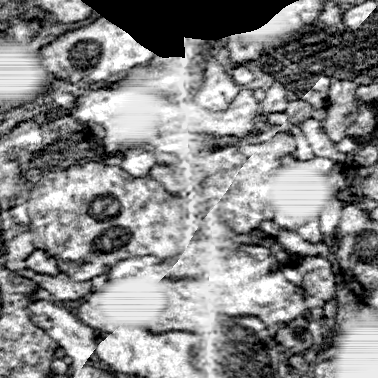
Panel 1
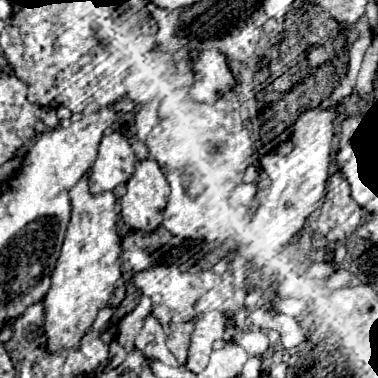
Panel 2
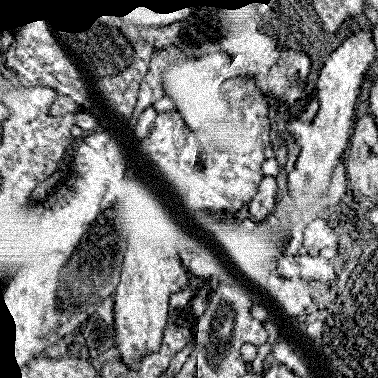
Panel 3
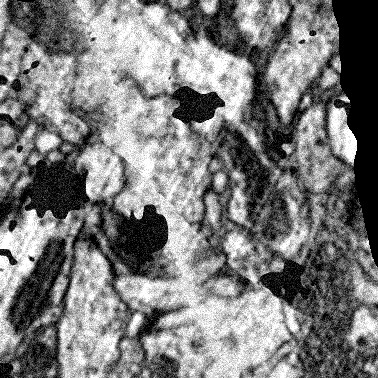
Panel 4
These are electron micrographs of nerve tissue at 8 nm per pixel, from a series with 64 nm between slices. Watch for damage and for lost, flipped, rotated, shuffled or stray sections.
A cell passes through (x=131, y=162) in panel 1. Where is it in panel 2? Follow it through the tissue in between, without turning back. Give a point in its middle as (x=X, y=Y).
(x=244, y=194)

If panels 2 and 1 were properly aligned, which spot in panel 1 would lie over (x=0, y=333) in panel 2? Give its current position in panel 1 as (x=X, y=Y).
(x=302, y=368)

